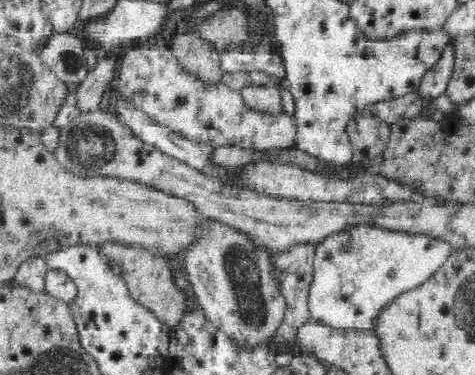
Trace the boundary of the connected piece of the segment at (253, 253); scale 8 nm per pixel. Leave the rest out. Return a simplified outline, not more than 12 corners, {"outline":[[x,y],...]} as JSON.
{"outline":[[209,219],[184,256],[195,301],[242,350],[282,324],[271,255]]}

